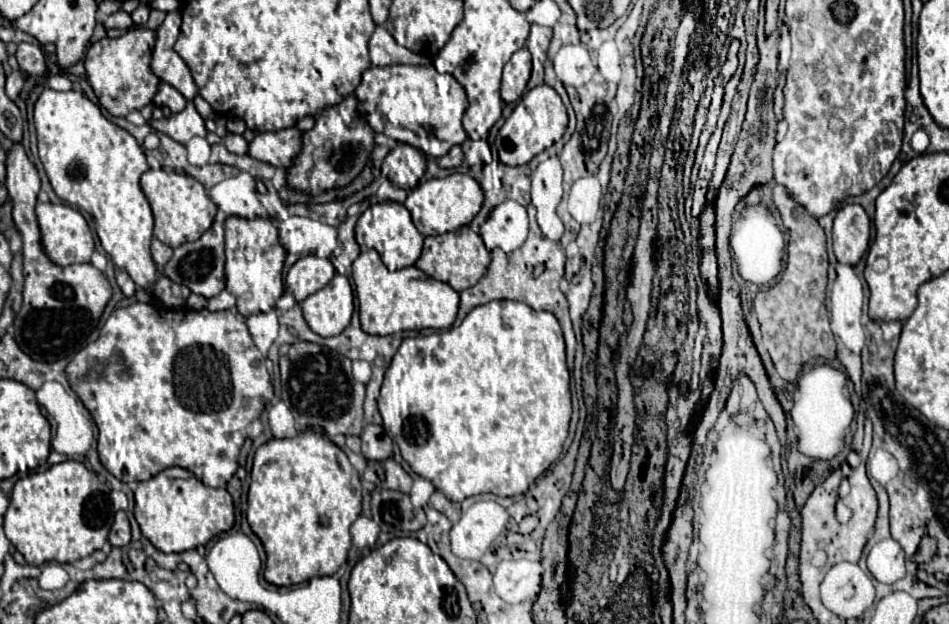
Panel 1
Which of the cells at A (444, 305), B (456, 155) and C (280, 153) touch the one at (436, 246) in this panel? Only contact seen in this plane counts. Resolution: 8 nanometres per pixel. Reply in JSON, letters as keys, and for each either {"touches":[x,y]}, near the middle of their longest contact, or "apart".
{"A":{"touches":[436,279]},"B":"apart","C":"apart"}

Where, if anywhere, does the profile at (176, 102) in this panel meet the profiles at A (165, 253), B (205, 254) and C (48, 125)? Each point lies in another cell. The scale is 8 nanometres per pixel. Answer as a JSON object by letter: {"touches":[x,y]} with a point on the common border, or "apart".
{"A":"apart","B":"apart","C":"apart"}

